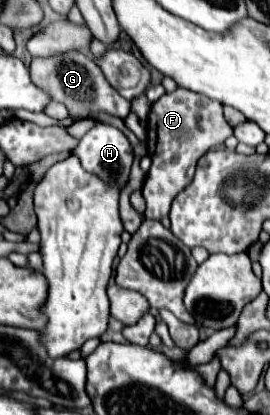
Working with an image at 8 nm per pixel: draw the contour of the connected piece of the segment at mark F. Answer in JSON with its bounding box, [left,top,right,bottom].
[142,87,232,221]

